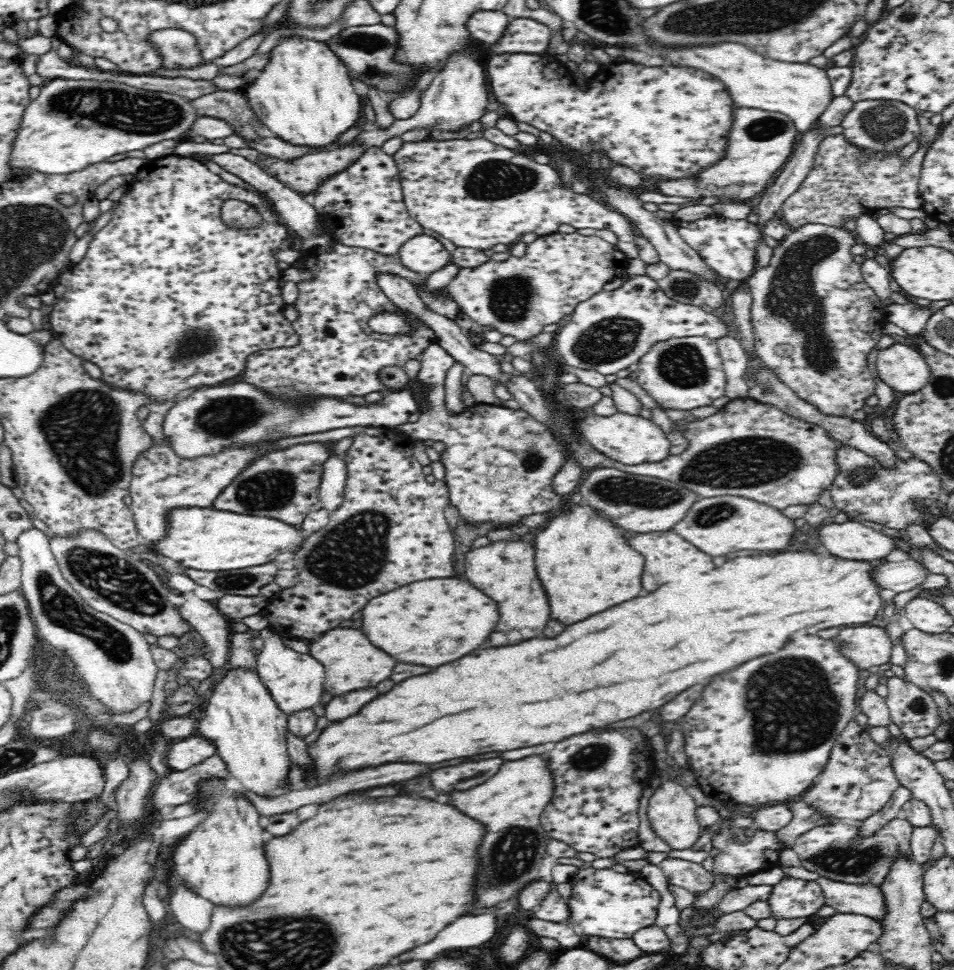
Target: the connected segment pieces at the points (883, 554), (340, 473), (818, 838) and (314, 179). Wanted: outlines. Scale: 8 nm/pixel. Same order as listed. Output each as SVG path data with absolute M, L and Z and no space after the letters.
M850 520L842 524L828 521L820 527L819 536L824 548L850 560L887 560L894 550L902 547L895 539Z
M333 454L323 464L322 482L319 486L319 499L322 508L332 512L343 501L345 484L348 478L344 454Z
M896 817L872 832L871 836L864 837L859 834L858 823L830 822L802 834L791 848L796 852L800 865L810 872L816 872L820 877L848 884L870 883L879 887L898 859L913 858L909 844L913 828L906 819Z
M357 137L352 143L345 144L345 146L304 154L304 156L290 158L290 160L282 160L269 154L260 153L254 163L264 172L280 181L280 183L286 185L289 189L302 194L302 196L307 196L307 198L311 200L317 188L326 179L333 177L335 174L338 174L338 172L349 167L353 162L356 162L366 150L368 150L368 147L364 147L362 143L358 143Z

